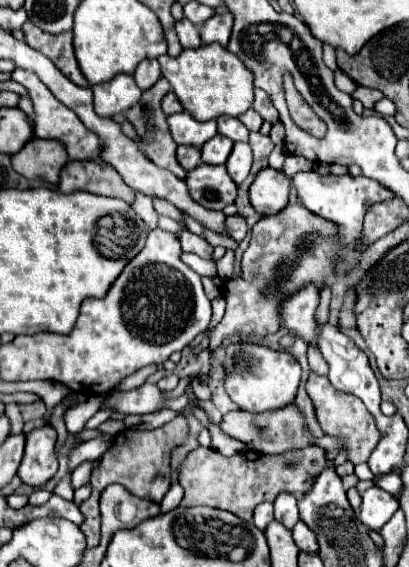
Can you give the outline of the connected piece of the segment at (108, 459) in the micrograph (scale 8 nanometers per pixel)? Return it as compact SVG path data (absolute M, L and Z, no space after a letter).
M177 416L171 422L155 428L155 430L137 430L137 428L127 428L119 432L113 440L113 446L103 454L101 462L93 468L91 476L91 486L93 494L89 500L81 504L81 512L85 516L85 522L81 524L83 534L87 536L87 548L97 546L100 541L101 517L99 510L99 494L105 486L117 482L123 484L131 494L143 494L143 498L151 502L161 502L165 492L171 486L171 452L175 446L181 446L189 436L189 424L185 416Z

